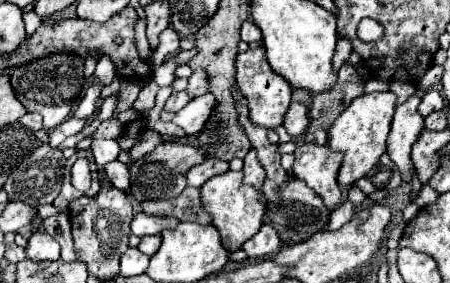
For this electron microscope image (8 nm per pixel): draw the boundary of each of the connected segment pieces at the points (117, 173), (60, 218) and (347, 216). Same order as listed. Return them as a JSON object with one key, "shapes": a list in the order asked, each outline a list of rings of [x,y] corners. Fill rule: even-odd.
{"shapes":[[[[113,161],[111,165],[107,165],[105,171],[107,171],[113,187],[121,189],[123,193],[129,193],[131,181],[129,181],[129,167],[127,167],[127,165],[123,165],[121,161]]],[[[67,213],[55,215],[55,217],[47,217],[43,221],[43,225],[47,227],[47,231],[59,241],[61,245],[61,259],[63,261],[75,261],[75,249],[73,249],[73,239],[71,239],[71,223]]],[[[345,200],[337,210],[330,213],[328,229],[330,231],[340,229],[347,221],[349,222],[353,217],[354,208],[355,206],[349,200]]]]}

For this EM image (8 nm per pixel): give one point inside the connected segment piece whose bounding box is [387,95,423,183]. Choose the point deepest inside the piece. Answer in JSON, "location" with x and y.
{"location":[407,124]}

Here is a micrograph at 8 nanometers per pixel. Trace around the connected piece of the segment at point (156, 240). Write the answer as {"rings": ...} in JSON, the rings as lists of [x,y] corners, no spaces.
{"rings":[[[147,235],[147,237],[141,237],[141,243],[139,243],[139,251],[143,251],[145,255],[155,255],[157,249],[161,245],[161,235]]]}

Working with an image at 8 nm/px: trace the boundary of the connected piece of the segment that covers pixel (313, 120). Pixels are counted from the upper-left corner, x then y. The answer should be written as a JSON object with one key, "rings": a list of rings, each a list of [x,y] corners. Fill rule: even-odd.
{"rings":[[[343,63],[343,67],[337,73],[337,83],[331,91],[319,93],[311,99],[309,105],[309,127],[303,135],[305,143],[313,145],[325,145],[327,143],[327,131],[331,123],[341,115],[341,111],[363,93],[365,83],[357,75],[355,67],[349,63]]]}

